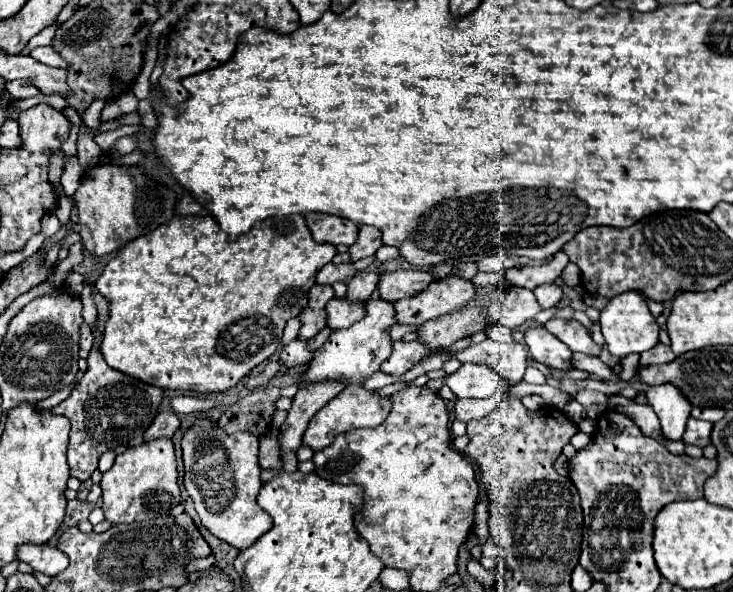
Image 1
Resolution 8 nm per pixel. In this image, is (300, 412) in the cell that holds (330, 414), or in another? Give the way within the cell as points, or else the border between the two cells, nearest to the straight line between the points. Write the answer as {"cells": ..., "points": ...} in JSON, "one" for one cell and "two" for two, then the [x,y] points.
{"cells":"two","points":[[302,444],[304,432],[314,414],[332,398],[340,394],[346,388],[346,385]]}

